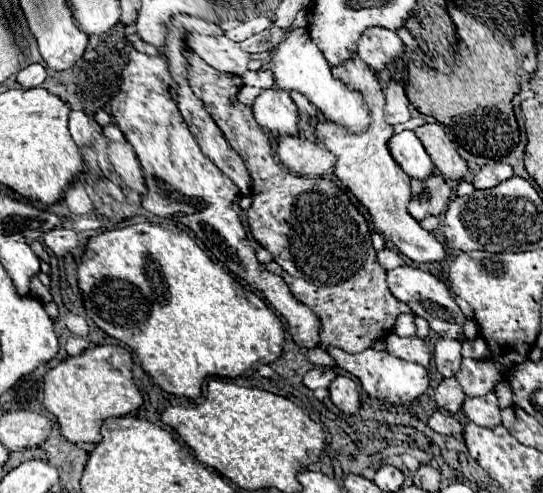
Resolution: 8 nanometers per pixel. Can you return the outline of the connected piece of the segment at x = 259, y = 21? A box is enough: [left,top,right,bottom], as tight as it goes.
[225,16,273,42]

